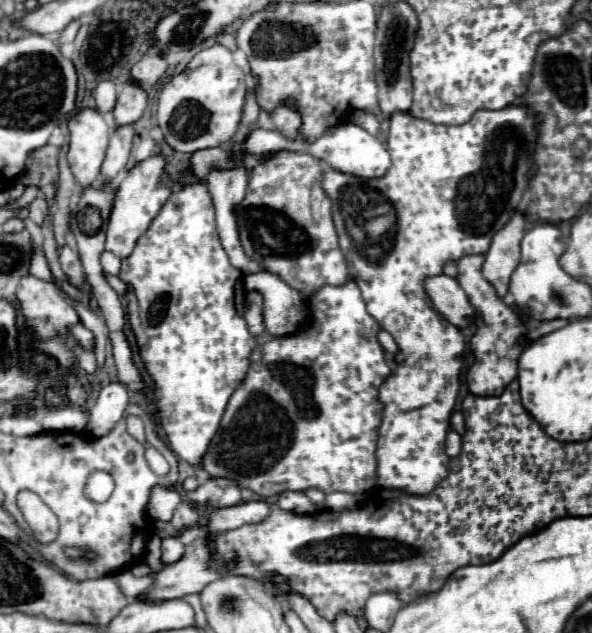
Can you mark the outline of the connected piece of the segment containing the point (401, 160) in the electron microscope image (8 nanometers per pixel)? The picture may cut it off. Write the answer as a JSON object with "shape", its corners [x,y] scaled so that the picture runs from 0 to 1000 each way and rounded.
{"shape":[[[860,166],[860,169],[843,172],[843,175],[806,175],[785,197],[772,197],[772,201],[735,197],[728,191],[704,188],[691,179],[664,179],[660,201],[657,201],[657,220],[654,220],[664,261],[660,261],[660,267],[654,270],[650,280],[644,280],[644,283],[603,283],[596,276],[583,276],[583,273],[573,273],[573,270],[549,270],[546,273],[546,299],[552,302],[552,308],[563,321],[563,349],[566,349],[573,387],[576,387],[576,397],[579,397],[583,412],[590,419],[593,438],[600,441],[600,447],[606,450],[606,457],[613,463],[623,498],[640,510],[644,520],[660,526],[660,532],[667,536],[667,542],[674,548],[674,555],[667,561],[671,583],[644,605],[644,615],[640,615],[640,633],[647,640],[647,649],[644,649],[644,671],[640,671],[640,694],[637,694],[637,716],[633,719],[637,719],[637,766],[644,773],[677,773],[681,779],[718,782],[718,779],[728,779],[742,766],[742,760],[748,760],[758,747],[758,719],[752,716],[752,694],[755,694],[755,684],[762,678],[758,659],[765,652],[772,621],[775,621],[775,592],[779,592],[779,583],[782,583],[785,532],[769,513],[752,507],[735,491],[728,472],[718,463],[718,441],[731,438],[731,434],[745,434],[748,419],[755,412],[775,412],[782,403],[796,403],[796,400],[823,400],[833,371],[863,346],[870,327],[877,327],[877,318],[880,318],[887,299],[894,295],[894,286],[907,273],[907,261],[904,261],[904,251],[900,251],[904,232],[907,232],[907,207],[910,207],[910,185],[890,166]]]}

